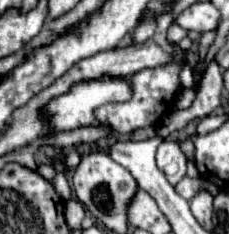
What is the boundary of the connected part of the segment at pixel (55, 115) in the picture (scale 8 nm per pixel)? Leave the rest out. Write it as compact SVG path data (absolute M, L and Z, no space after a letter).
M101 78L75 84L67 94L47 104L49 124L55 130L75 130L93 126L93 110L107 102L123 102L131 98L131 88L125 78Z

